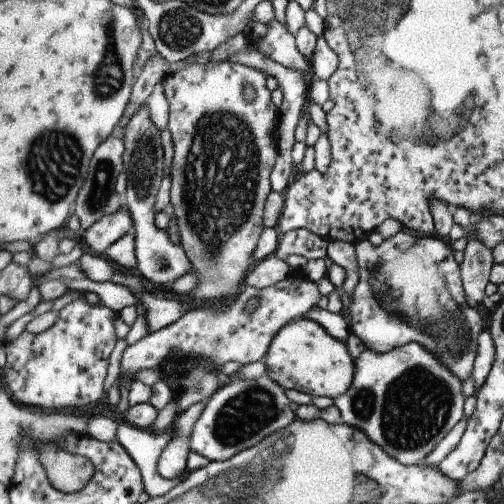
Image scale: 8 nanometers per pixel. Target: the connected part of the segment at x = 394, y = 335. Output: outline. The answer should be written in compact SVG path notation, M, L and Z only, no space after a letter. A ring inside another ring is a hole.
M399 230L393 238L385 238L379 246L369 244L367 238L361 238L359 244L355 244L355 258L359 266L359 282L353 288L351 296L351 332L361 338L365 344L365 350L371 350L375 354L385 354L395 348L403 348L409 342L419 342L425 350L433 352L449 372L453 372L457 378L465 380L471 376L473 358L477 354L477 338L483 332L483 322L477 312L477 308L471 308L465 298L463 282L461 282L461 268L453 260L453 250L449 242L413 234L409 230ZM377 270L377 282L375 282L375 294L373 298L373 284L369 284L369 274Z

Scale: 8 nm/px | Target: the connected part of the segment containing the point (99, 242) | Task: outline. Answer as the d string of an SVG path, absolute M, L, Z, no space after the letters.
M123 206L119 212L111 216L103 216L99 222L91 224L89 230L85 230L81 244L87 252L95 256L105 256L109 246L115 244L115 240L119 240L121 236L125 236L131 228L133 228L131 216Z

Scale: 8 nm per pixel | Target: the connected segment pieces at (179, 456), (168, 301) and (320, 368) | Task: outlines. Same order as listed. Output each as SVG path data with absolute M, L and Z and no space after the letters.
M205 402L189 406L183 414L179 414L173 422L173 436L167 442L165 450L157 460L157 472L165 480L175 480L187 468L187 456L191 452L189 438L193 432L193 424L197 422L199 414L203 412Z
M79 276L77 280L65 280L69 290L79 290L81 294L87 292L95 292L101 300L103 306L107 306L109 310L113 310L115 314L119 314L123 308L143 308L143 318L147 324L147 332L155 334L163 328L167 328L169 324L173 324L175 320L179 320L183 316L183 312L187 310L187 302L183 296L181 298L157 298L151 296L149 292L141 290L141 294L133 294L127 286L121 284L113 284L113 282L91 282L85 276Z
M293 318L279 328L271 338L267 354L263 356L267 368L265 376L277 382L283 390L297 390L313 398L337 398L353 382L355 362L347 354L347 346L331 338L323 326L309 318Z

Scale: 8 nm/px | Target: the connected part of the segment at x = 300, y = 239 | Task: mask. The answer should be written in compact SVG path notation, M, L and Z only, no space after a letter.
M295 230L295 232L279 234L279 244L273 254L279 256L281 260L285 260L289 254L299 254L305 256L307 260L323 260L327 256L325 248L327 248L327 240L307 230Z

